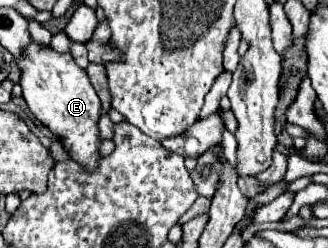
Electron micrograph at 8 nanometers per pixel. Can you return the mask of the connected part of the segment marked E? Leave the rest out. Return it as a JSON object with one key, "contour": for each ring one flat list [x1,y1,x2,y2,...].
{"contour":[[34,41,26,49,26,55,18,67,22,69,20,87,24,91,30,113,60,139,72,161,82,163,86,171,96,171,102,141,98,133,98,119,102,115,102,109,86,71,74,63,70,53,56,53,50,47,40,47]]}

